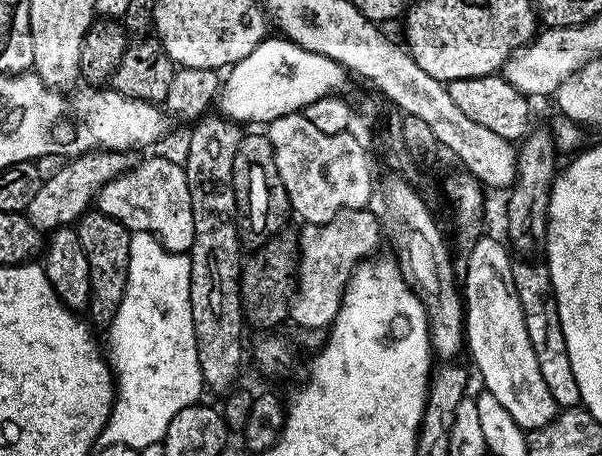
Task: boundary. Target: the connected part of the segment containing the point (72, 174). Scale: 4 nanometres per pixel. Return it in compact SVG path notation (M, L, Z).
M89 151L76 155L63 165L55 174L42 181L39 192L31 200L27 211L29 223L42 232L51 232L58 226L72 225L86 213L98 190L135 164L134 155L126 151Z

